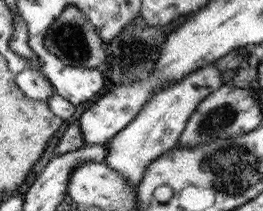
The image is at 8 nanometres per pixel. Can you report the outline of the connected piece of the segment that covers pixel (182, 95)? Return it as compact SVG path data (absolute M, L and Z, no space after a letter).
M213 61L205 67L189 73L187 77L177 81L176 85L163 87L162 91L152 94L147 99L145 107L139 111L138 115L135 115L130 125L117 137L111 138L107 142L107 157L103 159L103 163L109 169L113 168L113 170L121 172L125 178L129 178L129 182L133 186L138 186L147 164L151 164L161 154L165 154L177 146L179 137L181 137L191 114L199 106L199 102L213 91L219 90L222 85L221 71L217 69L217 61Z

